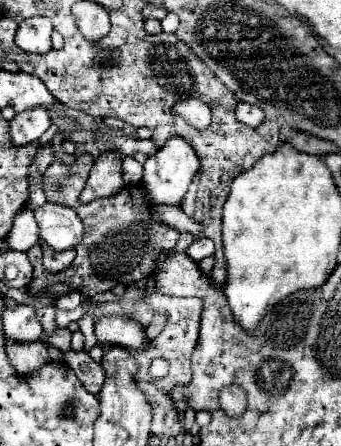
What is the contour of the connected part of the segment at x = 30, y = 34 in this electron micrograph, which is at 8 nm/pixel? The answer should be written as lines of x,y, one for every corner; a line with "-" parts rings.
30,17
30,19
20,23
20,27
16,31
16,45
26,53
48,53
52,49
52,39
50,39
52,31
54,31
54,27
52,27
50,19
46,19
46,17

